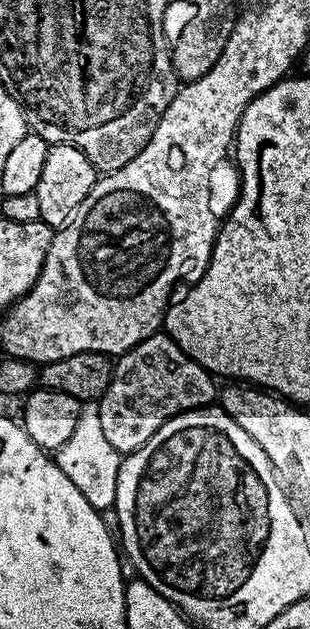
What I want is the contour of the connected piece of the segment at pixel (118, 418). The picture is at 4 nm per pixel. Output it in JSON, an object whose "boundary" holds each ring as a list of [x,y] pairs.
{"boundary":[[[157,332],[115,359],[110,388],[98,399],[102,433],[120,455],[133,454],[166,420],[189,410],[211,407],[218,398],[217,379],[182,352],[167,333]]]}

